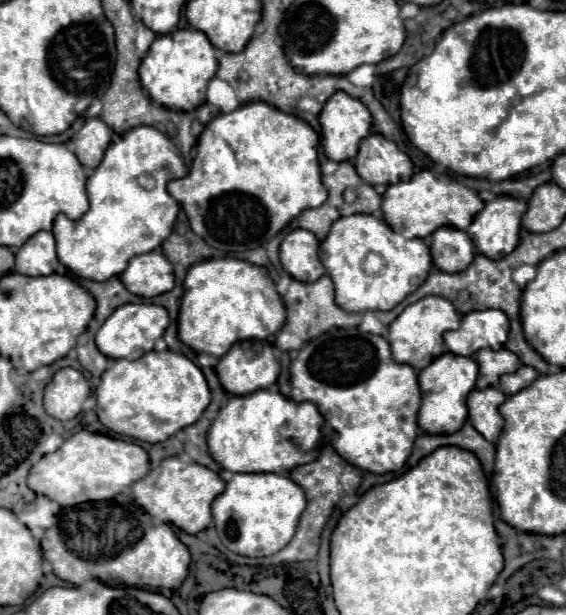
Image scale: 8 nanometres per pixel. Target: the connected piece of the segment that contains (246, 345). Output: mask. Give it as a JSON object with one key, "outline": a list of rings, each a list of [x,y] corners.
{"outline":[[[241,341],[235,343],[217,363],[217,377],[223,389],[231,395],[247,395],[259,389],[267,389],[277,381],[279,361],[273,353],[273,345],[269,341]]]}

